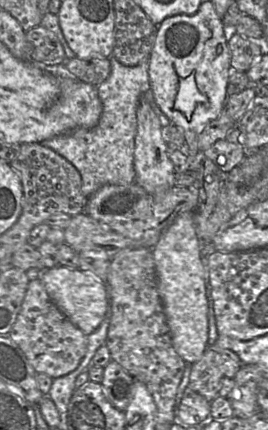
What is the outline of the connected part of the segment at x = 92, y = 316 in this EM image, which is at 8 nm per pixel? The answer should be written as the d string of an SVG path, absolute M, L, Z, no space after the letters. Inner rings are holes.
M66 266L47 268L41 271L40 279L60 311L86 335L101 324L107 308L106 282L91 272Z

